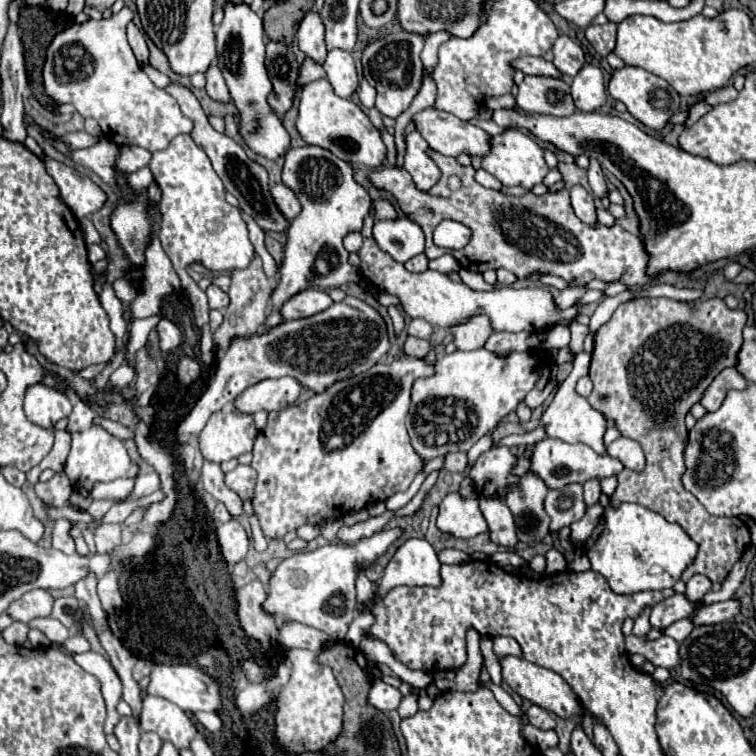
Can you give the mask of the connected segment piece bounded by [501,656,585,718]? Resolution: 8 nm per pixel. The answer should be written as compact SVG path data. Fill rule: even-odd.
M507 656L505 660L501 660L501 666L503 666L503 680L523 700L527 700L531 704L537 704L537 706L545 708L547 712L557 714L559 718L573 718L573 716L581 716L585 712L583 706L579 704L579 698L571 690L571 686L557 672L551 672L547 668L541 668L541 666L531 664L523 658L517 658L517 656Z

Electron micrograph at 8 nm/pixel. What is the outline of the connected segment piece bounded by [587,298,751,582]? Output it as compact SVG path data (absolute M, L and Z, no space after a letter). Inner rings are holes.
M635 298L621 304L611 320L603 324L595 332L595 348L591 354L591 368L589 378L593 382L593 392L587 396L589 404L603 412L609 420L613 420L615 428L621 436L633 438L641 444L647 464L643 472L623 470L617 480L617 490L611 496L611 504L619 508L623 502L641 504L657 514L661 514L667 522L677 522L699 546L695 560L687 566L681 580L687 582L695 574L707 576L711 582L723 582L731 572L733 564L749 550L749 528L739 518L715 518L707 514L703 504L689 494L681 484L681 474L685 472L683 464L683 448L687 444L687 428L685 428L685 414L689 408L699 402L703 390L711 384L711 380L729 366L735 366L737 352L743 344L741 330L745 326L745 312L731 310L725 306L721 298L711 298L705 302L677 302L671 298ZM605 394L607 398L601 400L599 396Z

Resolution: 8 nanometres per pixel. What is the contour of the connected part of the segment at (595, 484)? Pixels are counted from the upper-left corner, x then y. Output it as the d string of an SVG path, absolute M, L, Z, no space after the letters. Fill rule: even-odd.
M587 480L583 484L583 488L585 488L585 504L587 504L587 508L593 506L593 504L597 504L599 502L599 496L601 496L599 480Z

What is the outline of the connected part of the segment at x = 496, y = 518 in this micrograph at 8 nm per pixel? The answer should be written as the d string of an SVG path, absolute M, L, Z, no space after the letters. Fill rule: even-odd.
M479 496L479 508L487 520L491 542L513 548L517 544L515 522L513 522L513 516L511 516L509 508L505 506L505 502L503 500L487 500L487 496Z

